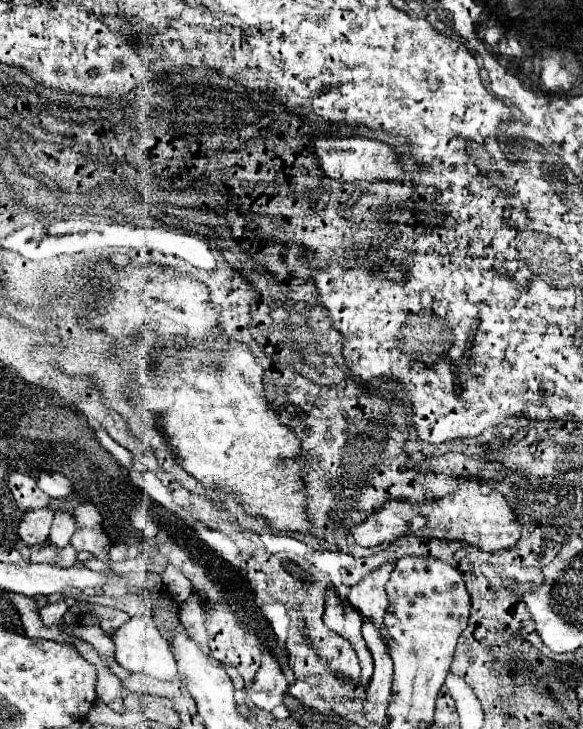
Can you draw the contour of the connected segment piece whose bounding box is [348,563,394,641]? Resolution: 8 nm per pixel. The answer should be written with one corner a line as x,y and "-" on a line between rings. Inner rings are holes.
386,563
368,577
364,577
358,585
350,587
348,603
364,617
370,619
380,637
386,641
386,625
384,625
384,615
388,607
386,599
386,583
390,579
390,571
394,569
394,563

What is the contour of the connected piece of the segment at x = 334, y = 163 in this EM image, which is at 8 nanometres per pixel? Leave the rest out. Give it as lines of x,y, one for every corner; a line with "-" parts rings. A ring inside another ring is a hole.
330,137
330,139
316,139
316,155
324,173
332,179
342,181
384,181
384,179
400,179
402,171
396,163
396,151
390,149
386,143
366,139
366,137

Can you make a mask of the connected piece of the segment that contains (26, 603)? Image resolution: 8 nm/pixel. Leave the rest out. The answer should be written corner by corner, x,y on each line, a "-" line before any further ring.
8,593
6,599
10,603
14,603
14,607
18,609
20,617
22,617
22,625
28,637
40,637
40,639
52,639
52,641
60,641
60,643
70,643
70,635
66,635
64,631
56,631
52,627
46,627
42,623
40,617
40,607
32,597
24,597
24,595
16,595
16,593

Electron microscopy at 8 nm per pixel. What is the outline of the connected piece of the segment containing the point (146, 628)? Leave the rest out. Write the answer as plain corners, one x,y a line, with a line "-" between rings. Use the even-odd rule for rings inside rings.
132,617
112,635
112,639
116,643
116,659
124,669
132,673
146,673
150,677
164,679
164,681
180,679
182,673
176,671
176,659
168,641
160,635
154,623
146,623
146,617

